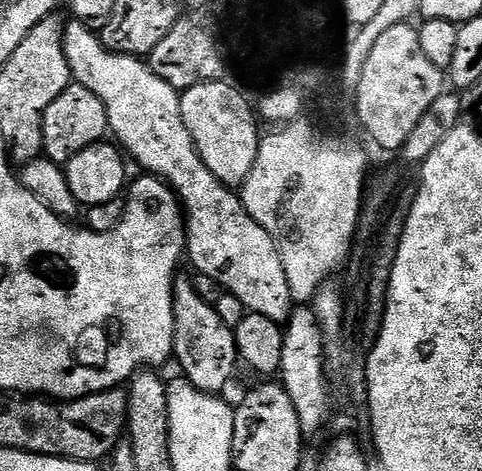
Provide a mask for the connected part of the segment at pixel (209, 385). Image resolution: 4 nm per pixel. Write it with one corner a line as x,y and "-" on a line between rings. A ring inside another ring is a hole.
188,275
174,278
174,355
182,367
181,375
200,392
222,394
234,376
234,367
239,367
238,347
234,341
234,330
224,324
215,305
204,302
196,294
196,286

